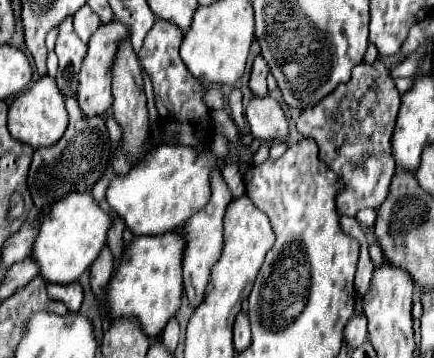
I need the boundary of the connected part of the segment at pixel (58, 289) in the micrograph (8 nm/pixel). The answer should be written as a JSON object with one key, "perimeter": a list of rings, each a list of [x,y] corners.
{"perimeter":[[[79,282],[75,284],[47,284],[47,292],[53,300],[63,300],[71,312],[77,312],[83,300],[83,288]]]}

